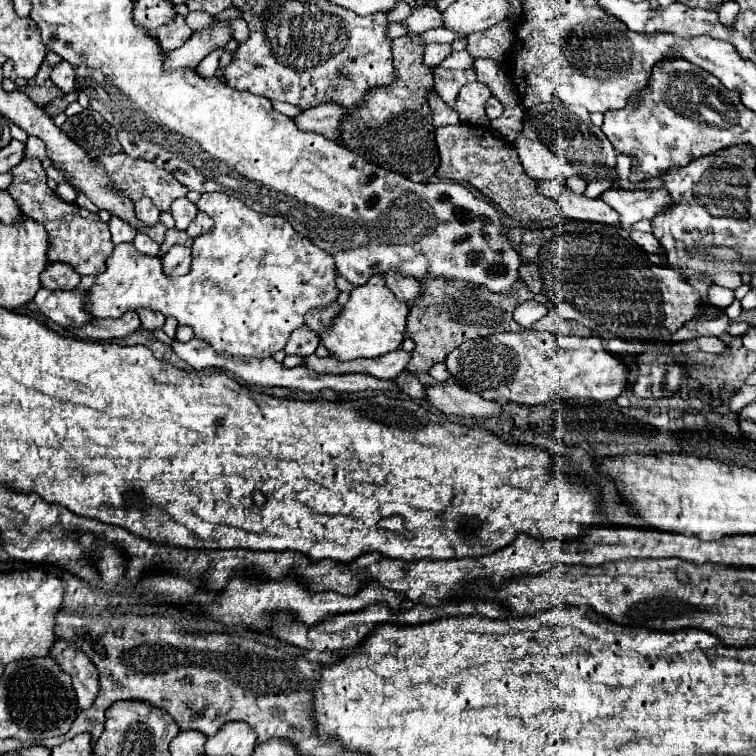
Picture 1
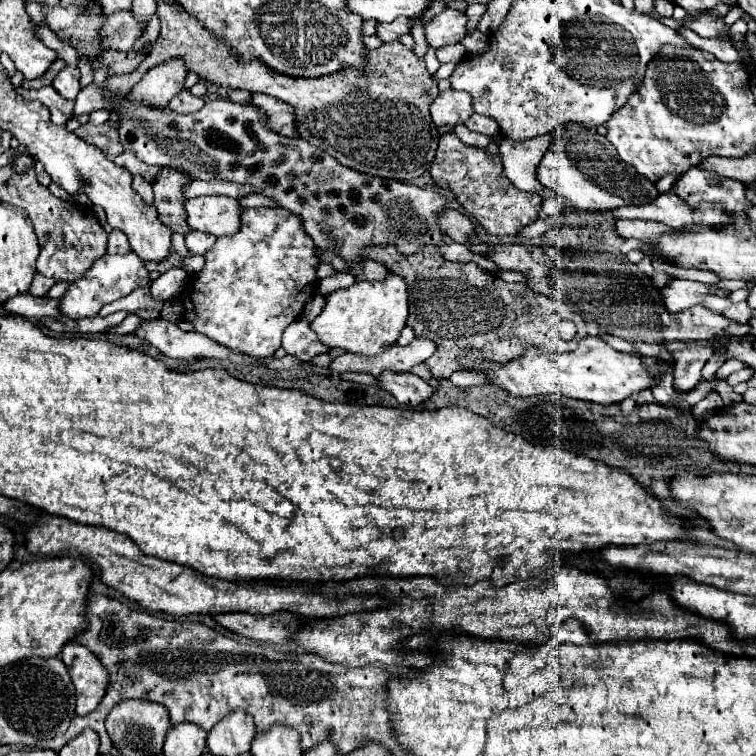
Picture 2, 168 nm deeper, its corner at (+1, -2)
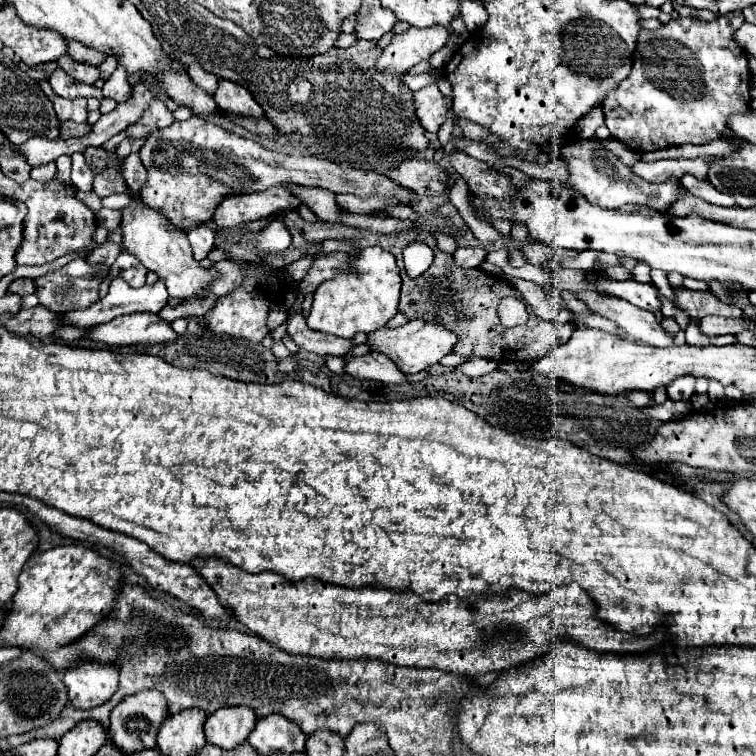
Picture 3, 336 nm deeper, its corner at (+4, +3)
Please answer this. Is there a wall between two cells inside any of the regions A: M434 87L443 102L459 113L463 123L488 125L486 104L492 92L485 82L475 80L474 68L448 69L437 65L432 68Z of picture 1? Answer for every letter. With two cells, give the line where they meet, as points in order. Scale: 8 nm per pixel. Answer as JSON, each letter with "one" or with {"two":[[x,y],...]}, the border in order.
{"A":{"two":[[474,81],[465,84],[458,91],[454,107]]}}

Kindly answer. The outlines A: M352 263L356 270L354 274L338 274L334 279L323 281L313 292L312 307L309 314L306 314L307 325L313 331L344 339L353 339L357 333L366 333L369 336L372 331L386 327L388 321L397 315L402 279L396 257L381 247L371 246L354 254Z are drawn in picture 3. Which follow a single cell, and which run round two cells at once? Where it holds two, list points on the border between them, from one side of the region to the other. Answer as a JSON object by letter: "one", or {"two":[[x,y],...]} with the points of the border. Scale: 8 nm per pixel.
{"A":"one"}

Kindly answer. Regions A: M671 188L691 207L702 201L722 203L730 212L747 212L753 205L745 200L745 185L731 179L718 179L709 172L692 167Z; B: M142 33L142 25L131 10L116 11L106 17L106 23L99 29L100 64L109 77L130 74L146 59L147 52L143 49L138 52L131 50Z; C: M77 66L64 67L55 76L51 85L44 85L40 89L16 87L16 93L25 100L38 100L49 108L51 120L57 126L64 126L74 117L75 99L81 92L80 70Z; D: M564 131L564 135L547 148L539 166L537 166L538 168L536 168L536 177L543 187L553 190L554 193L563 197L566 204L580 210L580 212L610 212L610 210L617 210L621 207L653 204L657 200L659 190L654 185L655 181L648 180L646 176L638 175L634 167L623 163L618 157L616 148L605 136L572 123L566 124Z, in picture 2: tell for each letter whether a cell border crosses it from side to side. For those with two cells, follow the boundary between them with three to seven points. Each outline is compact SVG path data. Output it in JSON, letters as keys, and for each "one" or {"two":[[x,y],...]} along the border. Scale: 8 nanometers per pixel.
{"A":"one","B":{"two":[[130,50],[105,50],[102,52]]},"C":{"two":[[51,84],[64,98],[74,101]]},"D":"one"}

